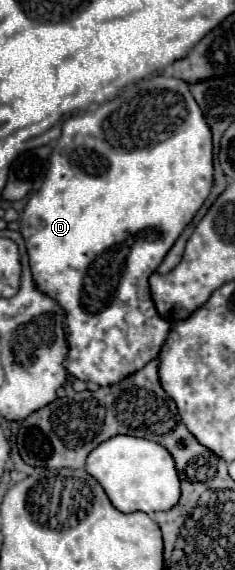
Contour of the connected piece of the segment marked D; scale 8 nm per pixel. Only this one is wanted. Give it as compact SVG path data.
M156 71L152 81L146 81L142 85L140 85L140 81L128 83L126 87L122 87L118 91L118 95L114 99L106 101L102 107L72 115L62 123L62 137L58 139L58 143L54 147L54 153L50 159L50 169L46 173L46 179L44 179L40 191L30 197L30 201L24 209L24 215L20 219L20 233L26 239L30 267L32 267L32 275L34 275L36 285L66 309L66 339L70 345L70 353L68 353L68 359L64 365L72 377L82 379L82 381L92 381L96 385L112 385L112 383L118 383L120 379L136 373L138 369L142 369L148 361L152 361L160 353L160 349L170 333L170 323L158 315L158 311L152 303L150 289L148 289L148 277L158 269L164 255L170 251L170 247L178 239L178 235L184 231L184 227L194 219L196 211L208 199L212 185L214 185L212 131L210 131L208 123L204 121L202 111L188 89L188 83L184 83L182 79L172 79L172 77L164 75L162 71Z

